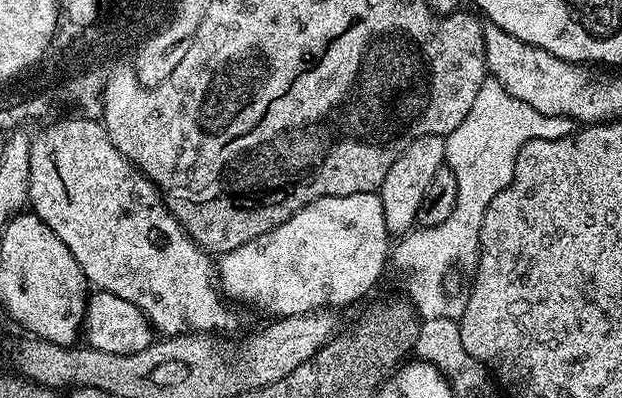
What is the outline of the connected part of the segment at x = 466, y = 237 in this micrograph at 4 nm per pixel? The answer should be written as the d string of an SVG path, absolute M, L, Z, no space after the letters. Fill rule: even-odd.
M487 77L483 85L479 85L479 94L471 104L471 113L467 113L467 117L459 121L459 125L450 135L444 136L445 163L455 173L455 185L459 185L459 193L455 197L455 209L451 209L451 214L447 216L447 221L443 221L443 225L422 227L406 234L398 242L402 243L398 247L396 244L391 251L392 266L394 263L399 270L409 274L410 293L408 294L422 320L443 317L452 312L453 299L445 288L445 278L456 267L462 267L466 273L476 268L477 257L481 253L479 229L483 229L483 215L487 213L487 205L491 205L491 201L495 201L497 194L505 191L509 187L509 182L513 180L513 170L519 149L523 149L523 145L527 145L527 141L532 139L558 139L569 135L573 130L575 124L572 119L564 119L562 115L544 115L539 113L539 109L531 109L531 105L511 97L511 93L507 93L507 89L503 89L503 85L499 85L499 81L495 78Z

